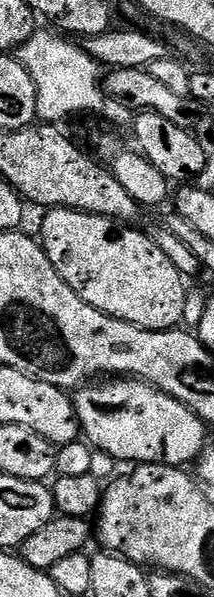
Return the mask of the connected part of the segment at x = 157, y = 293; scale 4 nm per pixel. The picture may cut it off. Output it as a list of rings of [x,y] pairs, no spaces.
[[[52,208],[43,220],[41,247],[53,262],[57,274],[89,306],[101,310],[118,320],[141,326],[145,330],[169,332],[183,324],[186,296],[189,291],[185,277],[178,272],[173,262],[152,242],[146,231],[138,232],[135,226],[124,226],[109,216],[98,216],[88,212],[78,212],[75,208]]]

